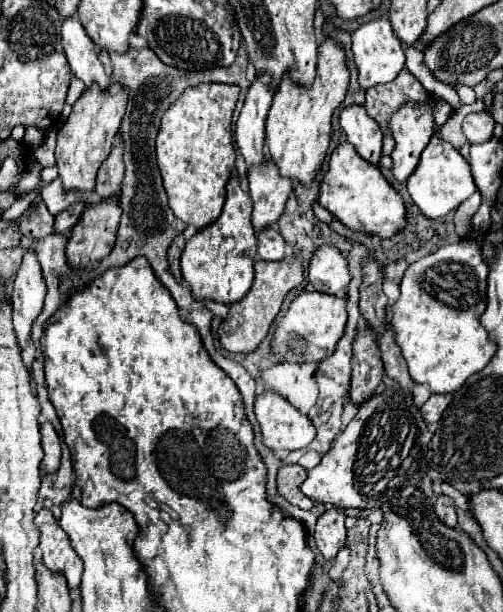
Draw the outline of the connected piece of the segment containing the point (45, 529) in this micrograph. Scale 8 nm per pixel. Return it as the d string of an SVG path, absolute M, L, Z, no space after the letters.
M41 510L35 516L35 526L41 534L41 552L43 552L43 564L51 572L65 574L69 588L77 588L81 582L83 562L77 558L77 552L71 548L67 534L57 524L55 516L49 510Z

